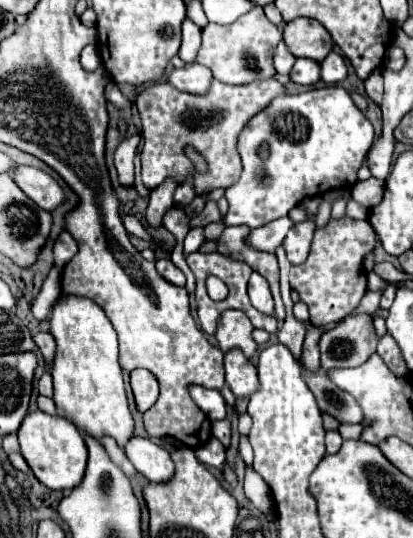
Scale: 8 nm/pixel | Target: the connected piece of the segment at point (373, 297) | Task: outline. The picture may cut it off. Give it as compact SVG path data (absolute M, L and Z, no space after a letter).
M367 290L358 307L354 309L350 315L357 315L360 313L373 314L379 308L381 296L382 291Z

